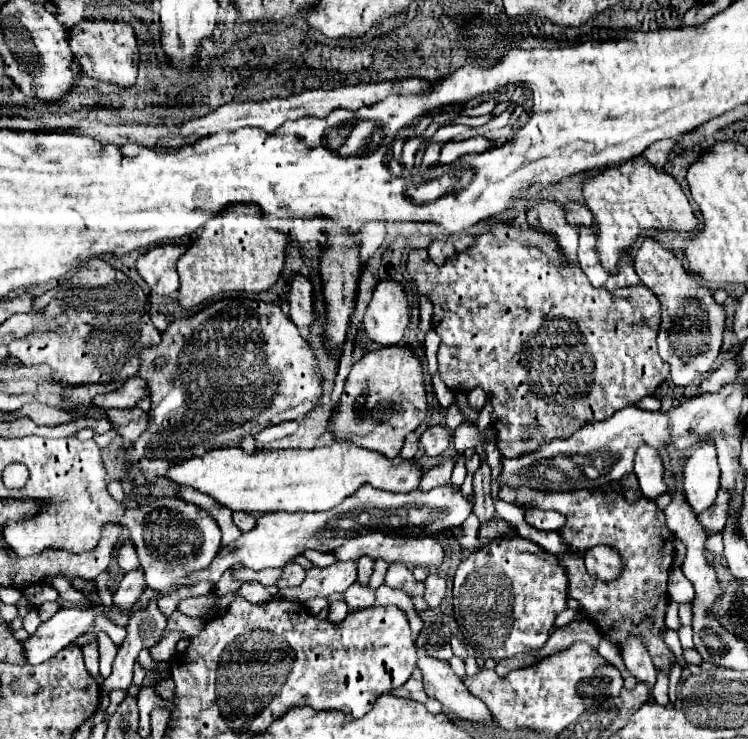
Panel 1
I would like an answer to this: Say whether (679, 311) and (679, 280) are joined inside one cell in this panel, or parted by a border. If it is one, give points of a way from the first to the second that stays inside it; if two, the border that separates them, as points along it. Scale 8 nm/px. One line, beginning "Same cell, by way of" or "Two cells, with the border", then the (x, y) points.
Same cell, by way of (670, 298)

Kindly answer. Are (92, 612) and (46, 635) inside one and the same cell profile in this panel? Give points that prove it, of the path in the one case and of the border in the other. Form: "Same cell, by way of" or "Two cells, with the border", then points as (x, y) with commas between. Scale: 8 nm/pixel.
Same cell, by way of (68, 625)

